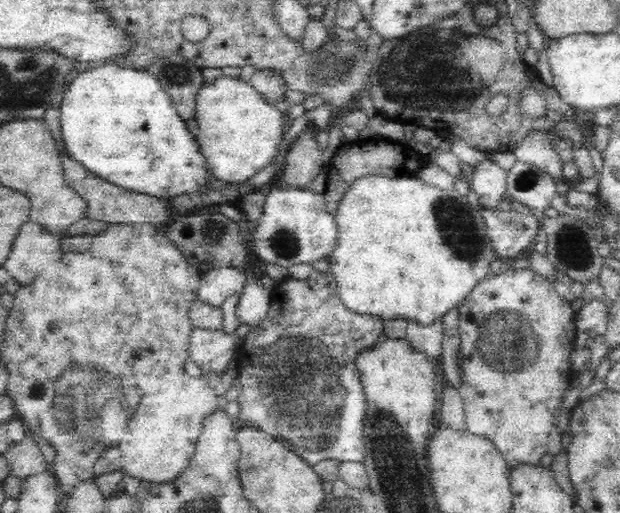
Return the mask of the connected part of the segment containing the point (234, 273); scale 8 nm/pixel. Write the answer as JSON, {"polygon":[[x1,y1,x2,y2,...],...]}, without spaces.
{"polygon":[[216,266,201,273,199,301,220,307,230,294,242,291,245,284,243,267]]}

